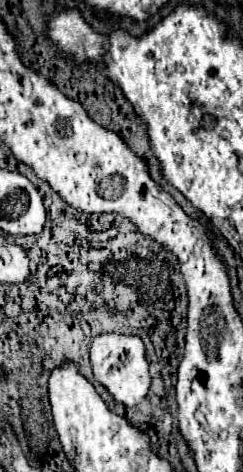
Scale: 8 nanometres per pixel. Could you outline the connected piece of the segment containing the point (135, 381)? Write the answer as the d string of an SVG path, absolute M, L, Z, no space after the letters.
M103 334L95 338L91 346L91 368L97 382L107 388L117 404L123 404L125 408L137 406L147 396L147 390L151 386L149 362L145 358L145 346L139 336Z

